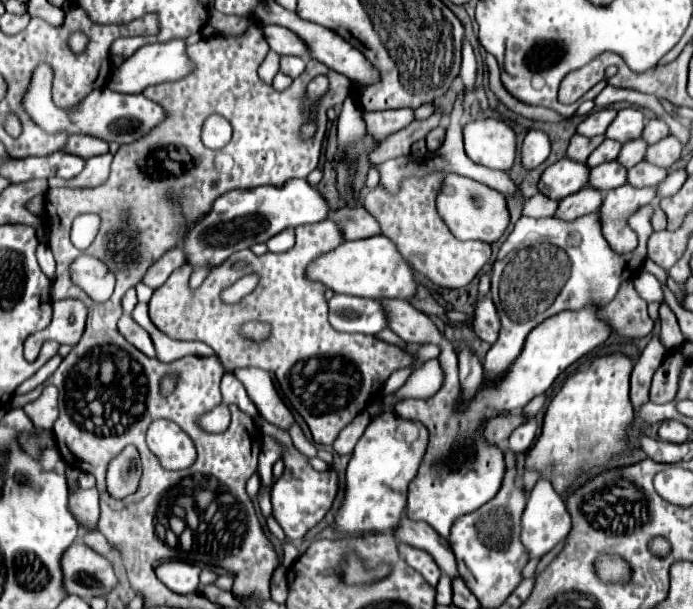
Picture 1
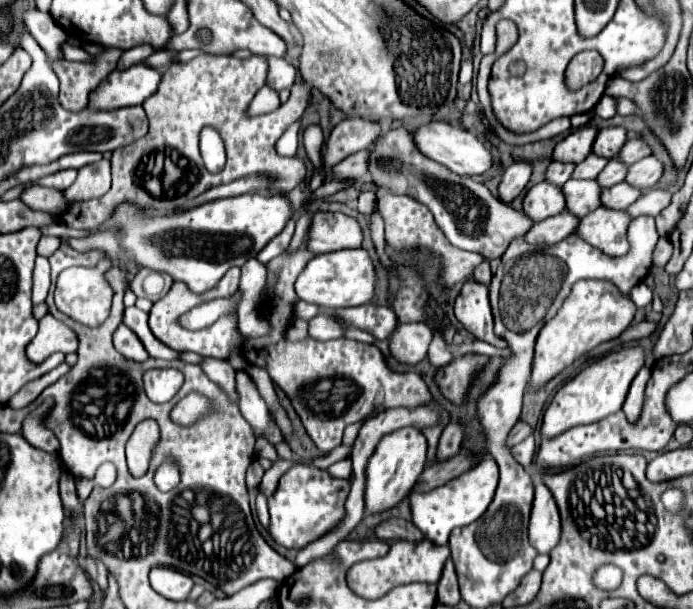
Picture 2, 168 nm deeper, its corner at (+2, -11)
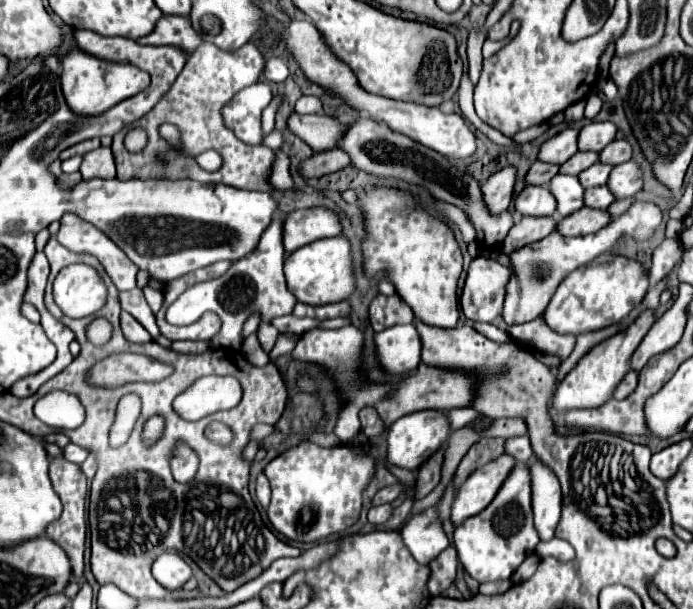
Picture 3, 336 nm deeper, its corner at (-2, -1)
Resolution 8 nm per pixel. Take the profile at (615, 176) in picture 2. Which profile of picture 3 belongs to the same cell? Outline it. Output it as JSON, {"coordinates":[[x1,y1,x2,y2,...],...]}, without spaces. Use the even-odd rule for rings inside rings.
{"coordinates":[[597,162,597,164,593,164,589,170,583,170,583,172,579,174,579,178,581,178,581,184,583,184,585,188,603,186,603,184,607,184,611,170,613,170,613,166]]}

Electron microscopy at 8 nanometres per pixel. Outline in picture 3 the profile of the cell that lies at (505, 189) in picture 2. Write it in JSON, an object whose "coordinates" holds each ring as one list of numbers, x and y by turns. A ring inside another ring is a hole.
{"coordinates":[[507,166,507,168,495,172,487,182,483,182,485,202,487,202,489,210,503,212,503,210,509,208,511,198,513,198,515,178,517,178,517,168]]}

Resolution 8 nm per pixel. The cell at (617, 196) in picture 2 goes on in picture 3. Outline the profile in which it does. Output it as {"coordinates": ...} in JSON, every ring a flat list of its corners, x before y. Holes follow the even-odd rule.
{"coordinates":[[597,186,597,188,585,190,585,206,607,210,611,202,615,202,615,194,609,190,609,186]]}

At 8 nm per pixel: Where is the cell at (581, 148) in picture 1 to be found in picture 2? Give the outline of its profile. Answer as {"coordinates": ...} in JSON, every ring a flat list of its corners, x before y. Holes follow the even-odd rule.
{"coordinates":[[553,162,553,164,549,164,549,168,547,168,545,180,547,180,549,184,561,186,561,184,565,184,565,182,571,178,573,168,575,168,575,164,559,164,559,162]]}

